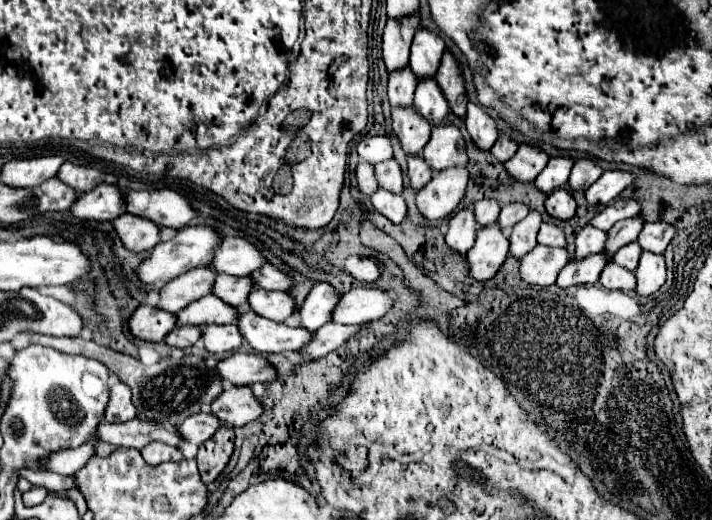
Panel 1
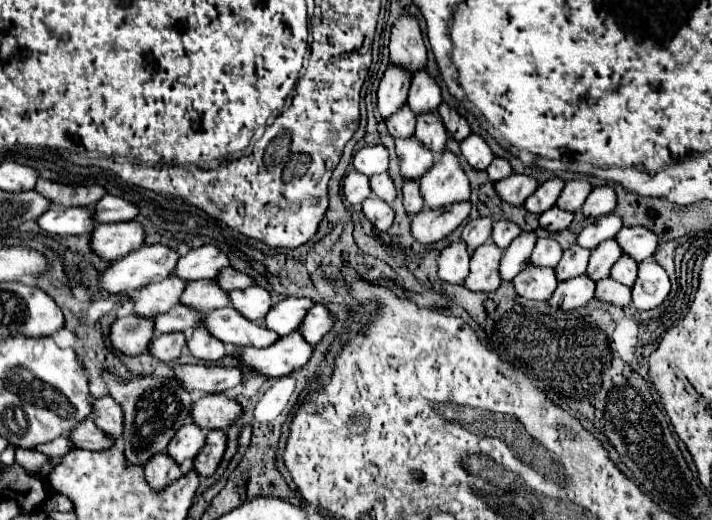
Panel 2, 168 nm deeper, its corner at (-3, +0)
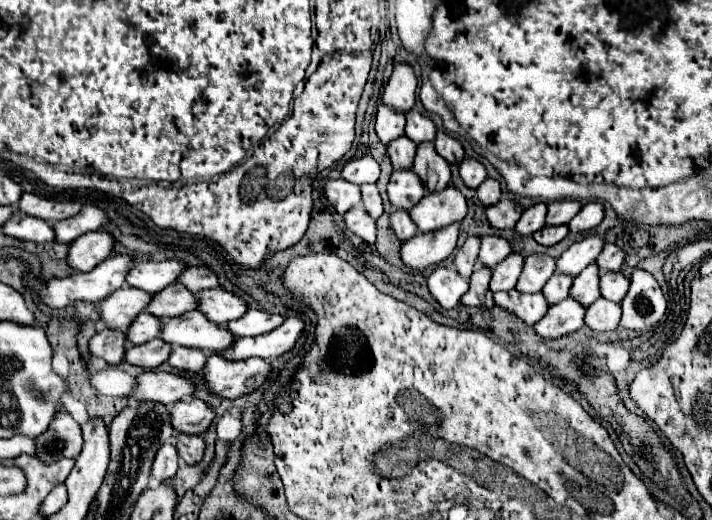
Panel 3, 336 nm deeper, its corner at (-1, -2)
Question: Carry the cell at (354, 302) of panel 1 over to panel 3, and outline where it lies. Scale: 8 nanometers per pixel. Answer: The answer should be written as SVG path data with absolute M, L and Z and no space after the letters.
M291 316L269 334L253 336L253 338L239 338L235 348L221 352L221 356L227 356L231 360L243 360L243 358L251 358L251 356L265 358L265 360L279 358L285 352L293 350L303 328L305 328L305 320L301 316Z

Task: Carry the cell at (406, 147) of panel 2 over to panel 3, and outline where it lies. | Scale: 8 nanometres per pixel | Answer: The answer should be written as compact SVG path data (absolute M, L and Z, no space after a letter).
M403 168L393 172L387 186L387 194L395 208L409 210L413 204L417 204L423 198L425 186L413 168Z

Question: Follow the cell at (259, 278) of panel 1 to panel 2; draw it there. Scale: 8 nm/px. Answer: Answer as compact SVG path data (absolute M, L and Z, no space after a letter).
M225 268L225 270L221 270L221 274L217 274L215 280L217 280L217 284L219 284L221 288L225 288L225 290L247 288L247 286L253 284L251 278L249 278L247 274L241 274L241 272L233 270L233 268Z

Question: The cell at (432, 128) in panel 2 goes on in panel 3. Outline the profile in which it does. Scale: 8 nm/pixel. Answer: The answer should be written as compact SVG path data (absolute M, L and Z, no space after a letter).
M423 142L417 146L413 168L415 172L419 172L421 180L425 182L427 192L443 190L451 182L449 164L435 152L433 142Z

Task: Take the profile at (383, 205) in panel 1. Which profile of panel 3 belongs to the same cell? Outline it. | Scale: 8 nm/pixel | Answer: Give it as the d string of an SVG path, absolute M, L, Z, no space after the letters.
M355 206L349 212L345 212L345 224L351 232L361 236L365 242L375 242L377 238L377 222L369 216L369 212L363 206Z

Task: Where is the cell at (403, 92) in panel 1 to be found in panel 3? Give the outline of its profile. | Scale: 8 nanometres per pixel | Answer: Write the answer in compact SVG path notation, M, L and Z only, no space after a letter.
M399 136L387 144L387 152L391 156L393 168L411 168L411 160L415 158L415 144L407 136Z

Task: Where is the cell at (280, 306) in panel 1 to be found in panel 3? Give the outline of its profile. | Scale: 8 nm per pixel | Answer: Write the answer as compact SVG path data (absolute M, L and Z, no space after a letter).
M211 288L199 294L199 310L211 316L215 324L225 326L227 322L241 318L247 312L247 304L241 296L233 292L227 292L223 288Z

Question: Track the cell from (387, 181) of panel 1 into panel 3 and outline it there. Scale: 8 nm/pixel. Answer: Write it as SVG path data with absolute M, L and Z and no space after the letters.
M363 184L361 194L363 194L363 204L365 204L367 212L373 218L379 218L383 214L383 200L381 200L377 184Z

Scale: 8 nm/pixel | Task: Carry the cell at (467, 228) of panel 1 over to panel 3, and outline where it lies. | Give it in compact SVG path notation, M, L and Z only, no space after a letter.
M439 266L429 276L427 286L429 286L429 292L437 298L437 302L443 308L453 308L461 300L463 292L467 292L469 282L455 268Z

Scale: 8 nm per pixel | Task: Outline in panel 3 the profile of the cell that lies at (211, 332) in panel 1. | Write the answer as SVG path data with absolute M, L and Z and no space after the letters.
M175 346L169 364L179 370L179 372L199 372L207 362L207 354L197 348L185 348L185 346Z

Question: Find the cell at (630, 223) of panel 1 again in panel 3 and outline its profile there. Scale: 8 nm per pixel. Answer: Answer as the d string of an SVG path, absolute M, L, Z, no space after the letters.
M593 262L589 264L573 282L571 288L571 296L575 296L575 300L579 300L583 306L589 306L591 302L595 302L601 296L599 290L599 266Z

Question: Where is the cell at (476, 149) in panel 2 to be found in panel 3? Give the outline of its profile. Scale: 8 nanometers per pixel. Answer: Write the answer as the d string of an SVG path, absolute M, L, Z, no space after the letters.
M463 158L459 164L459 174L469 188L477 188L487 178L485 166L475 158Z

